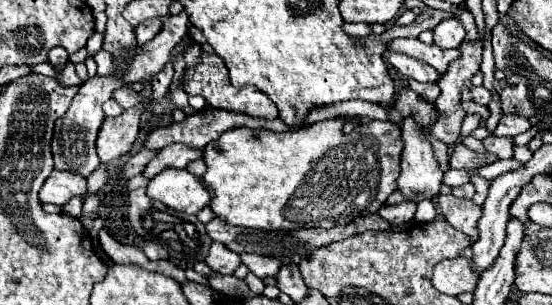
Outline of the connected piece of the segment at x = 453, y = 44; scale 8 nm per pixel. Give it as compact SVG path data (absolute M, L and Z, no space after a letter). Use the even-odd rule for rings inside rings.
M443 20L433 30L433 38L439 48L459 48L459 44L465 38L465 28L459 20Z

